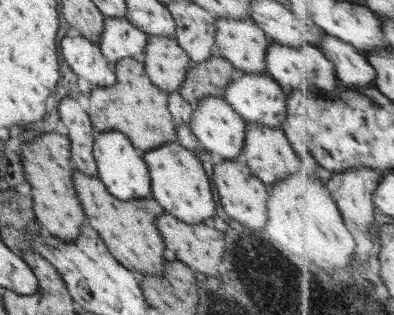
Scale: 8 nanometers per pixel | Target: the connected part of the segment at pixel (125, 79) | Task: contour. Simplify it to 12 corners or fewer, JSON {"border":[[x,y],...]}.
{"border":[[140,59],[92,87],[96,132],[119,131],[140,153],[176,140],[165,91]]}

